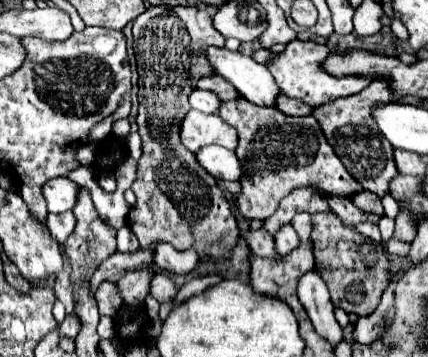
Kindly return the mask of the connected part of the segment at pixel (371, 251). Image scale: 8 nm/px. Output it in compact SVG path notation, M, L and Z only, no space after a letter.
M332 212L312 216L312 242L316 272L324 278L330 288L332 302L354 316L368 316L380 304L380 296L390 284L388 280L388 258L378 242L350 230Z

